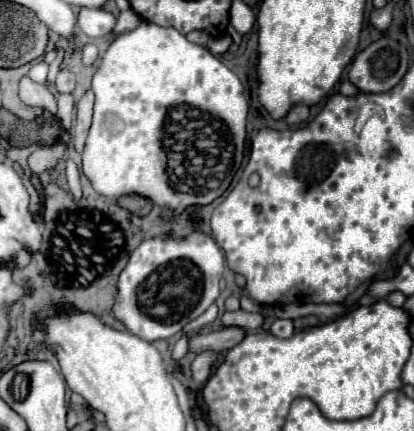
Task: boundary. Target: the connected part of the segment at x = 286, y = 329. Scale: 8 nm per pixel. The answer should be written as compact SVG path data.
M277 319L271 325L271 333L279 339L287 339L293 335L293 321L291 319Z

